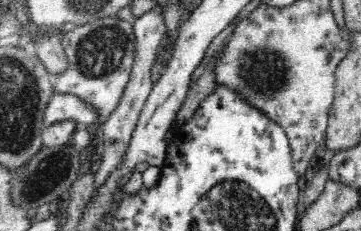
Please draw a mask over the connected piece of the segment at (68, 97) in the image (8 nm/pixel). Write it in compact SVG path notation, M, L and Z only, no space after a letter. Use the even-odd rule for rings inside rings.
M55 91L46 111L46 126L70 119L99 127L102 115L98 111L96 103L88 102L71 91Z

